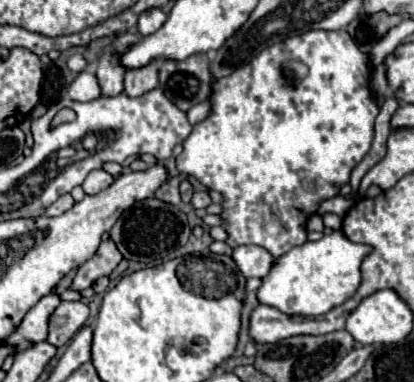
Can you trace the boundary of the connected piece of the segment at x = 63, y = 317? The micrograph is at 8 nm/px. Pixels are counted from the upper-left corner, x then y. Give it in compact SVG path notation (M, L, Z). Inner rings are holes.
M62 301L50 317L48 343L54 347L66 345L76 335L76 331L86 323L86 319L88 319L88 307L82 301L74 303Z

